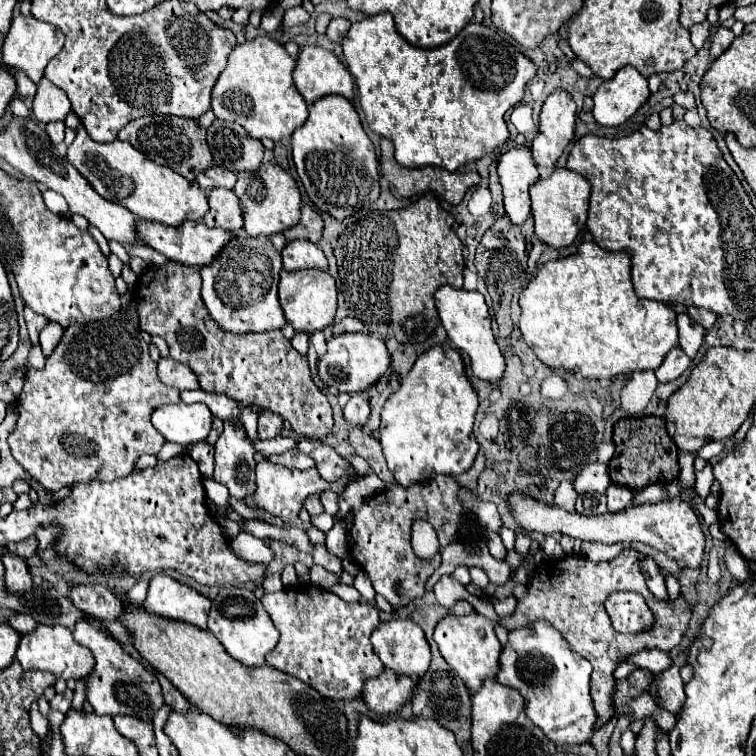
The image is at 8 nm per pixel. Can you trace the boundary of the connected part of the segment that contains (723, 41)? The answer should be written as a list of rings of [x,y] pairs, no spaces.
[[[716,28],[710,36],[710,58],[718,58],[734,40],[734,34],[728,28]]]

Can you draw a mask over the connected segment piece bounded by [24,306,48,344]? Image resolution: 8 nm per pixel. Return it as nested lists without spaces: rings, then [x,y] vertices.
[[[24,306],[24,318],[26,318],[26,324],[28,324],[30,342],[32,342],[32,344],[38,344],[38,334],[40,334],[40,330],[48,324],[48,318],[36,314],[34,310],[30,310],[30,306]]]

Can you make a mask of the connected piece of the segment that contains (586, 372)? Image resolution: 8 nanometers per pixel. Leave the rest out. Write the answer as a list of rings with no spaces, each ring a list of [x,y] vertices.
[[[584,242],[578,246],[578,250],[566,258],[560,260],[552,260],[540,266],[536,278],[530,282],[530,286],[522,292],[520,296],[520,308],[522,308],[522,316],[520,316],[520,332],[522,332],[522,340],[534,350],[534,354],[538,356],[538,360],[542,364],[546,364],[548,368],[562,368],[566,372],[580,372],[582,378],[588,380],[602,380],[602,378],[616,378],[634,370],[656,370],[660,366],[660,362],[664,360],[664,356],[668,354],[668,350],[672,346],[678,344],[678,330],[676,330],[676,314],[672,314],[672,310],[656,300],[646,300],[646,298],[638,298],[634,294],[632,288],[632,280],[630,280],[630,258],[626,254],[614,254],[608,250],[602,250],[600,246],[596,246],[596,242]]]

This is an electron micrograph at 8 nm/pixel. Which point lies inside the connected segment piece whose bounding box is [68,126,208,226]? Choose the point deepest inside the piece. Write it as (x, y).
(117, 171)

